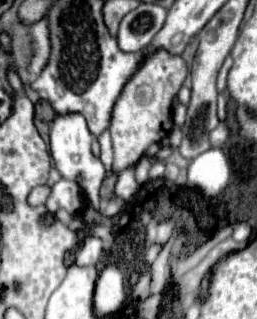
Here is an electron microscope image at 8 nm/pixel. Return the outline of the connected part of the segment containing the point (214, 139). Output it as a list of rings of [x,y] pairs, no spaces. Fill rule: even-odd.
[[[220,122],[212,132],[210,132],[210,146],[212,148],[220,148],[228,138],[228,126],[224,122]]]

